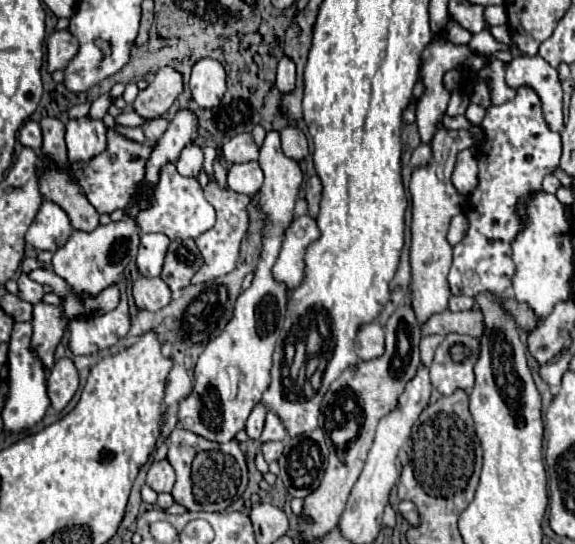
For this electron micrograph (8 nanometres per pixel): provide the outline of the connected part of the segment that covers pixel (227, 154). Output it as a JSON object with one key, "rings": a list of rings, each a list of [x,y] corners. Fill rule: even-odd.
{"rings":[[[238,134],[230,142],[222,146],[222,158],[226,164],[238,164],[238,162],[250,162],[258,160],[258,148],[252,140],[252,134]]]}

